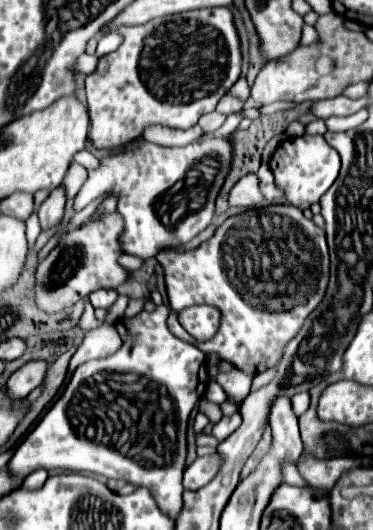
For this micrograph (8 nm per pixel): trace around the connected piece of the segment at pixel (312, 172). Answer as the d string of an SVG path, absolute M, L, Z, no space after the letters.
M303 134L297 138L285 140L279 146L279 150L273 154L269 168L275 176L275 184L285 192L285 198L293 206L307 210L313 202L319 202L319 198L335 182L335 178L339 176L341 160L339 160L339 154L335 152L335 148L331 148L323 136Z

